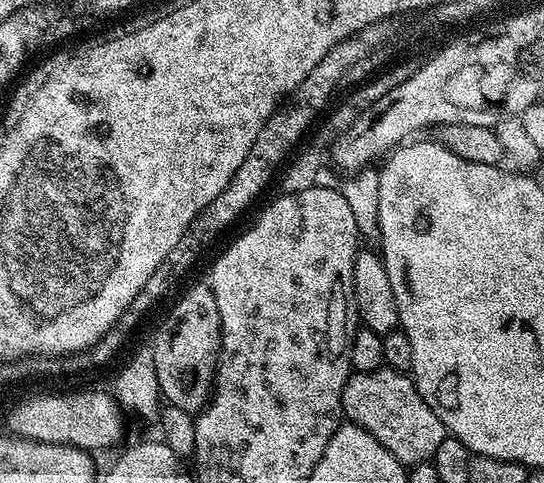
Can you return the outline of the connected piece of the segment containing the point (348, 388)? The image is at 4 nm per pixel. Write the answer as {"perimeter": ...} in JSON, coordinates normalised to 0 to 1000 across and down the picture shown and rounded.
{"perimeter":[[[711,758],[686,770],[647,770],[629,807],[629,841],[638,876],[654,878],[695,907],[744,965],[789,959],[798,932],[805,932],[805,921],[825,901],[813,882],[813,865],[805,865],[805,857],[783,841],[776,816],[768,816],[756,776]]]}

